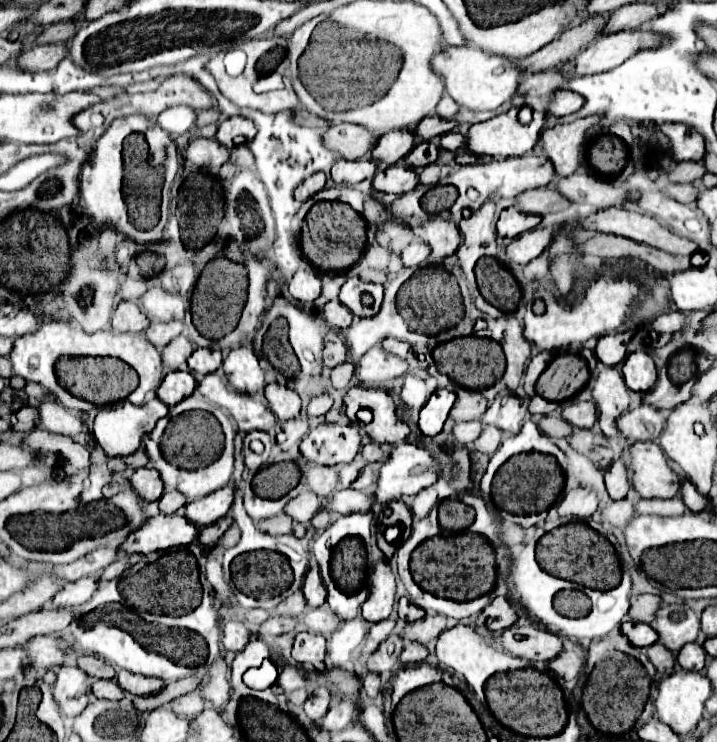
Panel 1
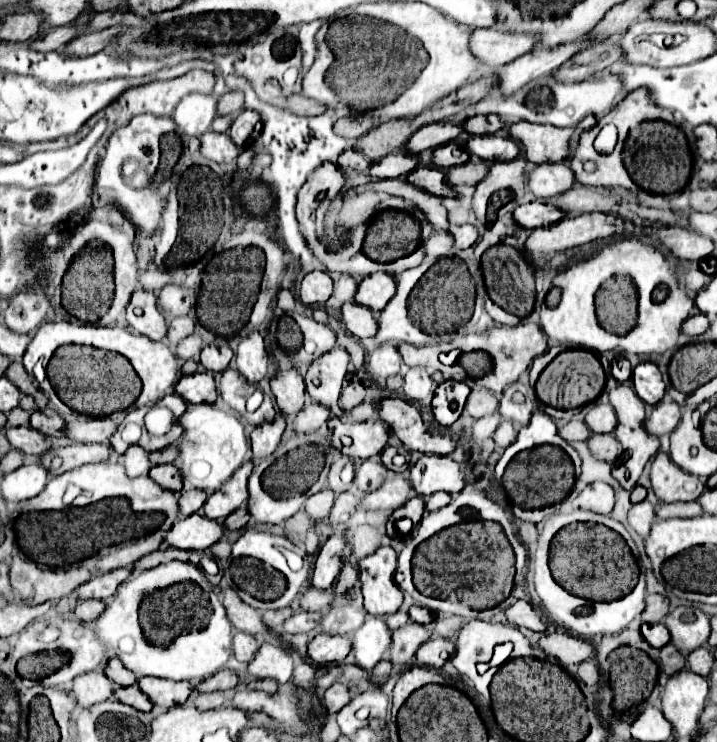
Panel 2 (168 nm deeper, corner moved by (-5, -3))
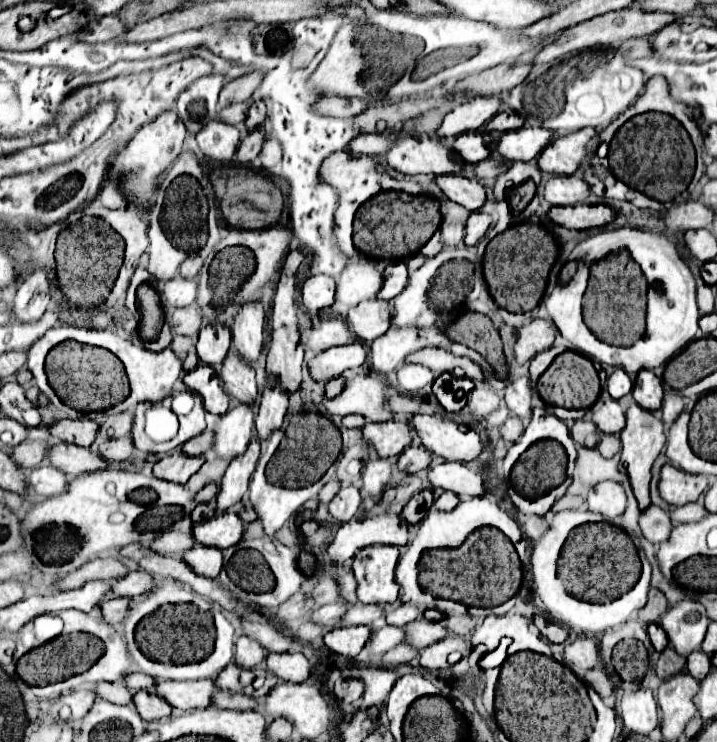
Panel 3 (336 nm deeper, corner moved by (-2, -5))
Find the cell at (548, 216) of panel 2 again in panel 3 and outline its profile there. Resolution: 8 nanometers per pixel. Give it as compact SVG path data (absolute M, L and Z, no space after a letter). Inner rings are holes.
M578 204L578 206L552 206L548 210L548 220L558 224L558 226L566 226L566 228L574 228L574 230L586 230L586 228L594 228L594 226L606 226L608 222L614 220L614 210L604 206L604 204Z

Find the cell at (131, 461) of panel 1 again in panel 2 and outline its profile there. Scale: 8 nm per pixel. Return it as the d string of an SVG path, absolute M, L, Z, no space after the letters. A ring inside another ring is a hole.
M175 446L166 447L163 450L151 452L149 454L149 460L152 467L159 464L171 463L178 456L178 449Z

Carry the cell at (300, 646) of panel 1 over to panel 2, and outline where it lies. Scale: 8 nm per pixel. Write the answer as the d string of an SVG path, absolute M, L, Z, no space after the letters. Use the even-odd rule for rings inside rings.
M319 634L309 644L309 652L317 652L309 654L309 658L319 666L341 662L351 652L351 640L347 636Z

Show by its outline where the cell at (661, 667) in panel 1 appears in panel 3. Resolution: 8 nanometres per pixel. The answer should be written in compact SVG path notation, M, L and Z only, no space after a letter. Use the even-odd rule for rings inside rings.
M668 646L660 658L658 658L658 664L656 664L656 674L660 678L668 678L668 676L674 676L678 674L680 670L684 670L686 666L686 658L682 658L680 654L676 654L676 650L672 650L672 646Z

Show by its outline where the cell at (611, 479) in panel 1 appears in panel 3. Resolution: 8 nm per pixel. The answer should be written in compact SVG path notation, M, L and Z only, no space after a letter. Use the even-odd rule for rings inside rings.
M632 404L626 410L626 426L620 432L620 438L622 438L622 464L624 464L626 474L630 478L630 486L632 486L632 492L634 492L638 504L640 504L640 510L644 510L650 504L650 500L648 500L650 468L652 468L654 460L658 458L664 442L666 442L662 420L658 420L652 412L640 408L638 404Z

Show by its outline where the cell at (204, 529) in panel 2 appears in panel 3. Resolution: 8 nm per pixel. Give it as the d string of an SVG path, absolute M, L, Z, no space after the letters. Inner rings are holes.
M234 512L218 514L204 524L198 524L192 528L194 540L202 546L214 546L214 548L228 548L240 540L244 532L244 526L240 518Z

